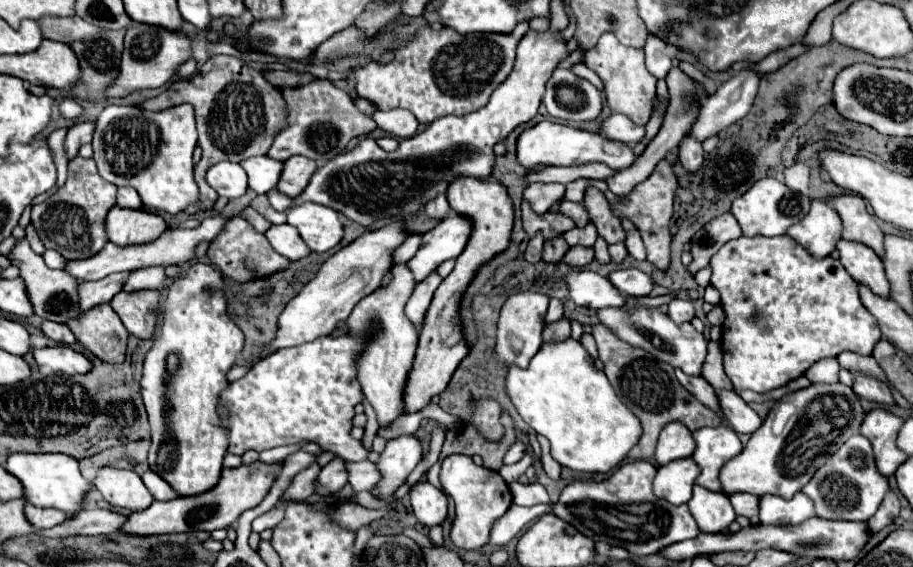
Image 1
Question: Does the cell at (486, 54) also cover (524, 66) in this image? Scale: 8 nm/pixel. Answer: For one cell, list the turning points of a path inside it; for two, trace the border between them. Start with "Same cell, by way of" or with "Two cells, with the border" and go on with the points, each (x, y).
Two cells, with the border (480, 110), (488, 104), (494, 90), (497, 90), (498, 86), (501, 86), (502, 82), (505, 82), (506, 78), (512, 73), (518, 44), (529, 31)

